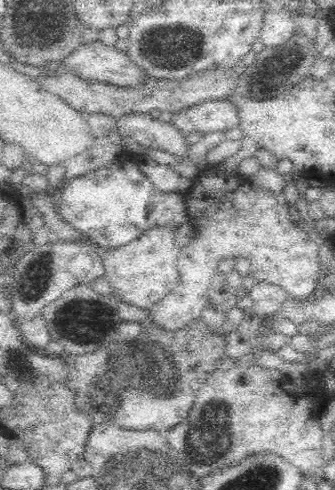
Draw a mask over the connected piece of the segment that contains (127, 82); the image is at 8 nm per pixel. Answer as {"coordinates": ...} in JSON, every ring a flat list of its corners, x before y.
{"coordinates":[[101,40,80,47,62,63,62,69,85,80,109,83,117,87,139,87,149,77,135,66,127,52,114,45,103,45]]}

